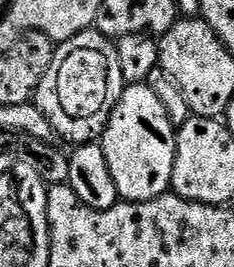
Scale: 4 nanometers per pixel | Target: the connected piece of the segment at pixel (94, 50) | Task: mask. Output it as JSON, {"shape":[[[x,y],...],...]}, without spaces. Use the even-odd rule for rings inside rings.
{"shape":[[[90,28],[75,35],[71,40],[60,43],[54,49],[51,68],[47,68],[47,76],[43,76],[43,84],[39,84],[36,106],[41,109],[43,116],[51,120],[51,128],[55,128],[58,139],[73,142],[72,144],[89,144],[100,139],[105,132],[105,126],[117,107],[127,83],[123,80],[123,71],[119,68],[117,47],[110,39],[103,37],[96,28]]]}

